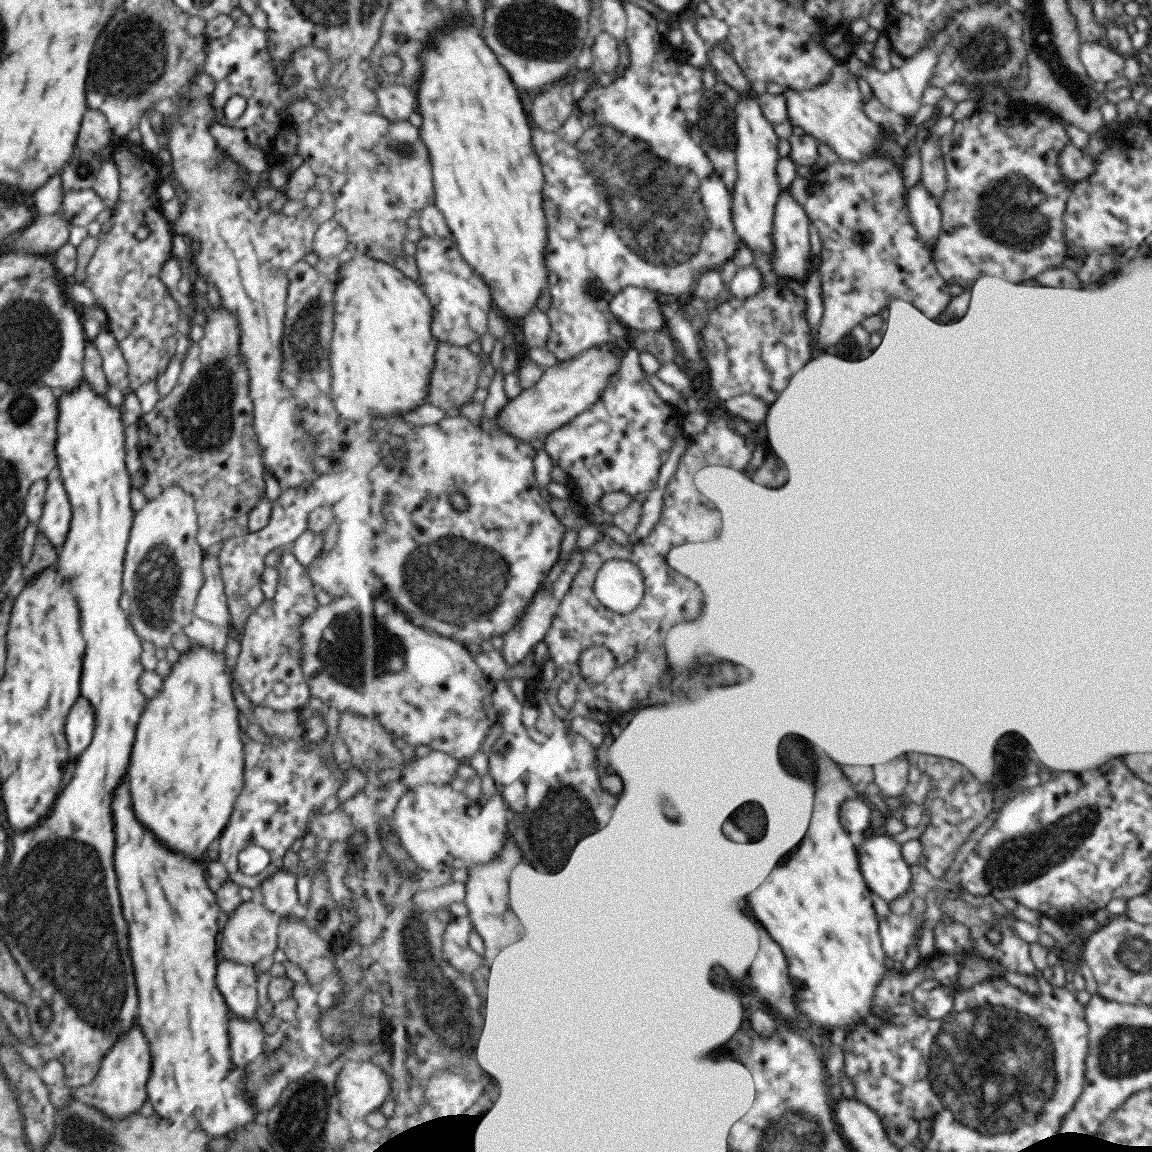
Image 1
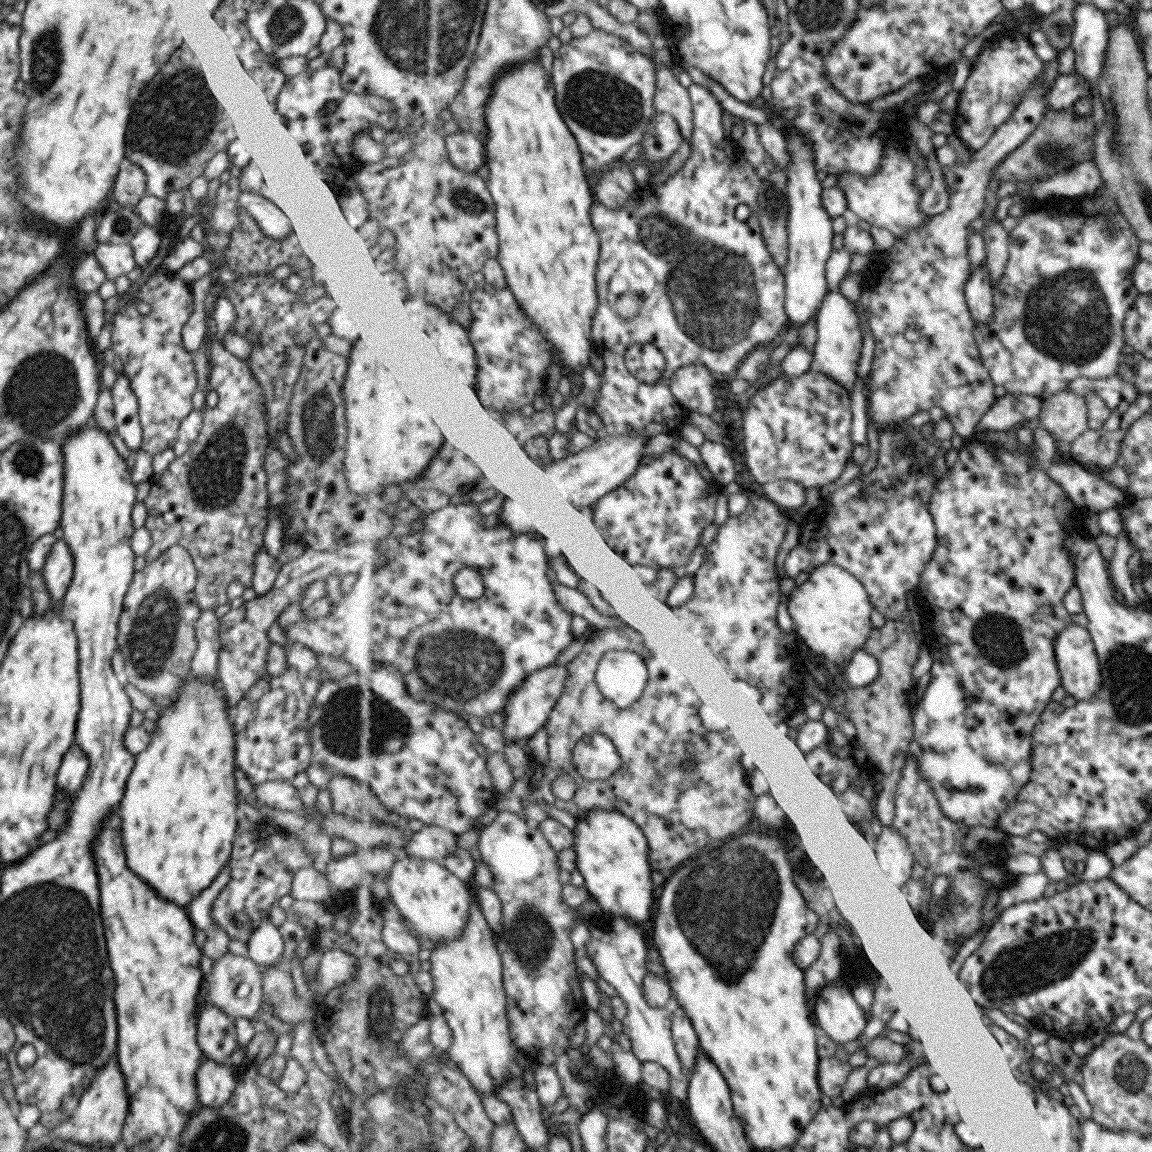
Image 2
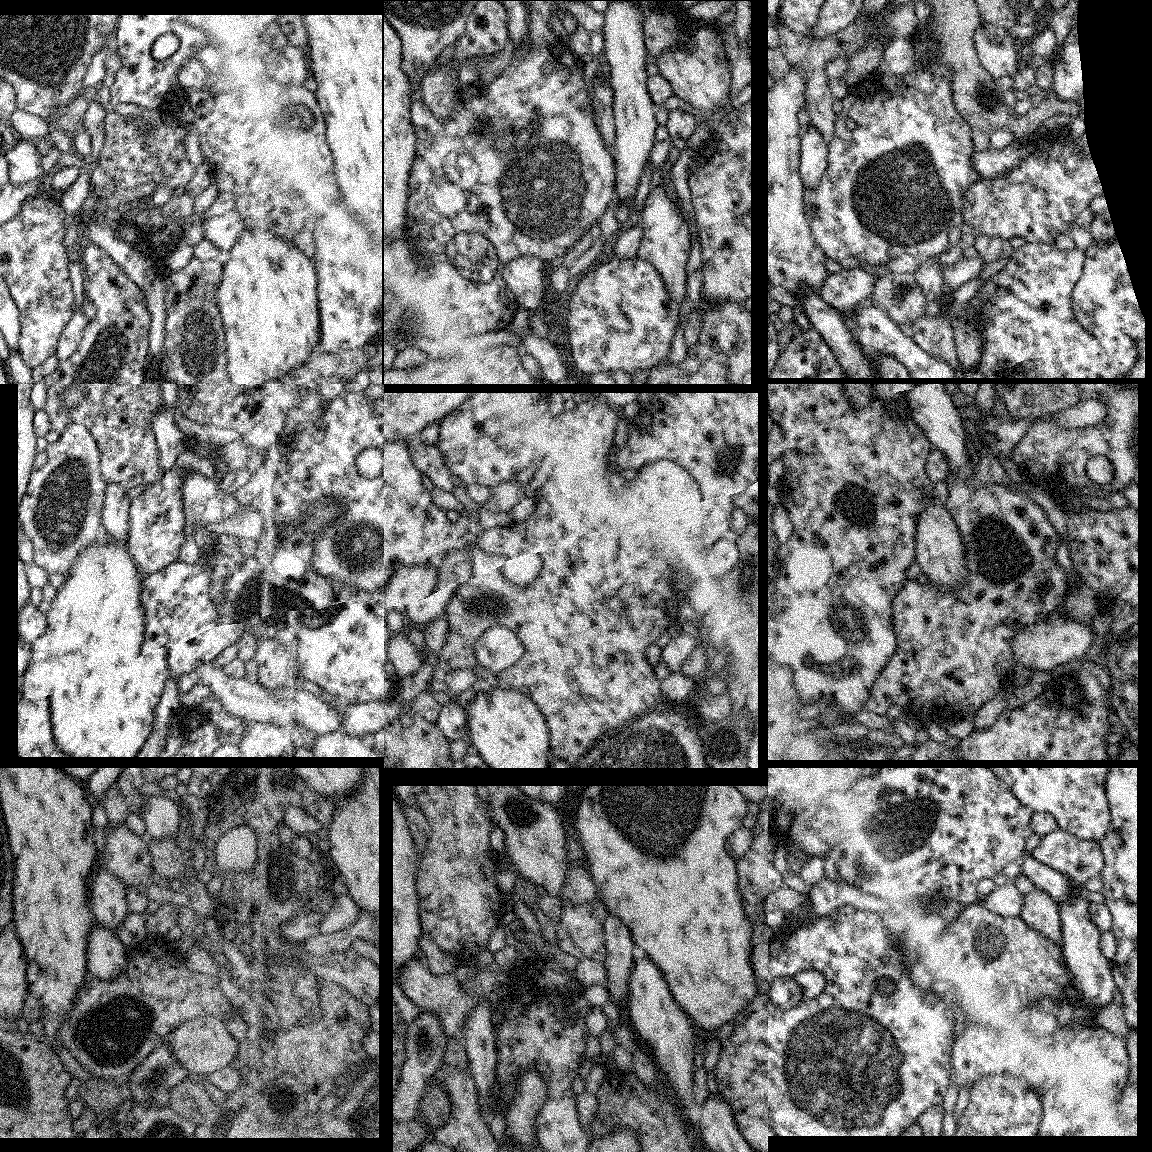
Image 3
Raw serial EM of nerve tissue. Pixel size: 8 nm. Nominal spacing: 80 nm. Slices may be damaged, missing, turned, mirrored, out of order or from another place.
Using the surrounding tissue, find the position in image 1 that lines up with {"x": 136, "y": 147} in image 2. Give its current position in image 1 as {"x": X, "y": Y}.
{"x": 94, "y": 93}

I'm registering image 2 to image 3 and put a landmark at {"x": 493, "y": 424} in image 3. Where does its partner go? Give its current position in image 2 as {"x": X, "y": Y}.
{"x": 650, "y": 505}

